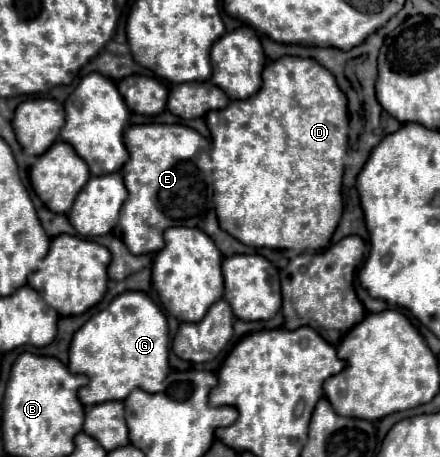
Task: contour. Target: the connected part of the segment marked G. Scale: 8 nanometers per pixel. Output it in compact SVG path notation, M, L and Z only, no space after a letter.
M126 291L110 301L110 305L88 319L76 333L70 343L70 363L72 373L84 373L90 377L90 383L78 391L78 399L84 405L126 399L132 389L144 389L148 393L164 391L164 379L168 375L169 336L168 323L162 309L146 295L144 291Z

